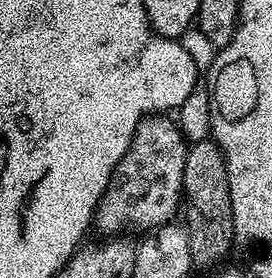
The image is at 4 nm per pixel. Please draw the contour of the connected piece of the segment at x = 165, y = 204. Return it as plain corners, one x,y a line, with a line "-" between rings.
145,116
93,213
93,226
101,236
125,236
128,230
148,232
170,225
183,202
183,164
187,143
181,127
169,116

